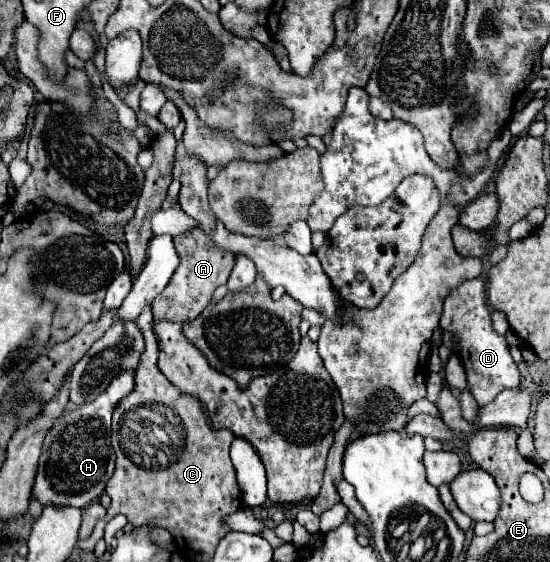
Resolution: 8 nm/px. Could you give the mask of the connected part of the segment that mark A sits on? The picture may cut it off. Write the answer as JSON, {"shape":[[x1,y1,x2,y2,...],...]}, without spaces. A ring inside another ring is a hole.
{"shape":[[201,228,177,234,173,240,181,264,175,270,167,288,153,300,153,316,155,320,167,320,167,322,189,322,205,310,213,290,221,284,227,284,227,278,235,266,235,256,231,252,217,250,217,246,209,242,209,238]]}

